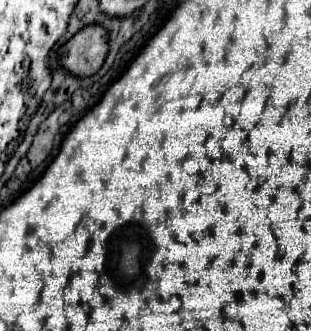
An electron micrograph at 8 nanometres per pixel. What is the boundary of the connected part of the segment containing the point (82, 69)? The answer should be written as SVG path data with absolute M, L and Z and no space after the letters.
M87 25L75 33L61 49L63 67L81 77L89 77L103 65L109 53L109 33L103 25Z

